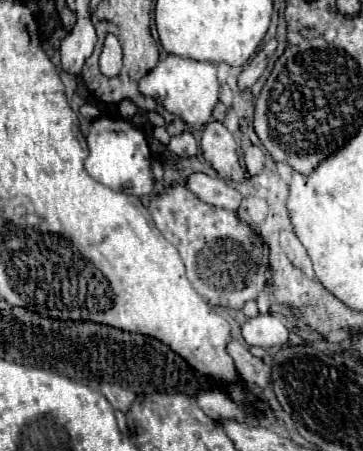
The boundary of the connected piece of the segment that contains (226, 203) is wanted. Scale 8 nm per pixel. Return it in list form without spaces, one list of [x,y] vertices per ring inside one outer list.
[[[191,173],[187,179],[187,189],[191,189],[201,201],[221,207],[221,209],[239,209],[241,193],[227,181],[219,177],[209,177],[205,173]]]

